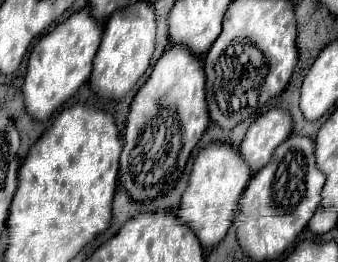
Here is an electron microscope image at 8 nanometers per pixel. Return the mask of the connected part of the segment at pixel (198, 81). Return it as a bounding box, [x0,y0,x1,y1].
[119,45,209,201]

